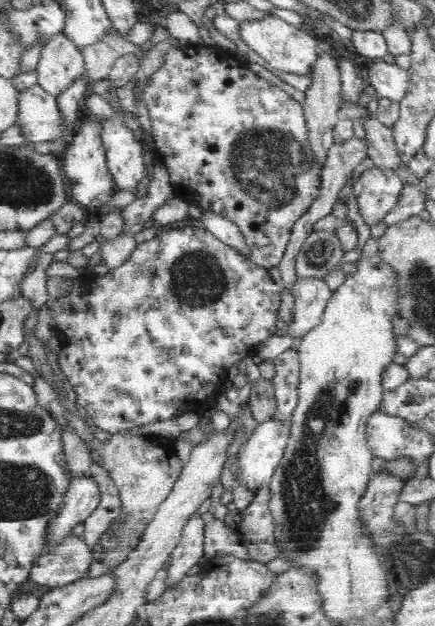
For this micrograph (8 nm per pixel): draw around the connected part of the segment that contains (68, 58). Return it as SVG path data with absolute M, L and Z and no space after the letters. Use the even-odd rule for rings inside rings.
M63 27L42 45L34 73L38 85L57 96L80 75L83 67L82 50Z

